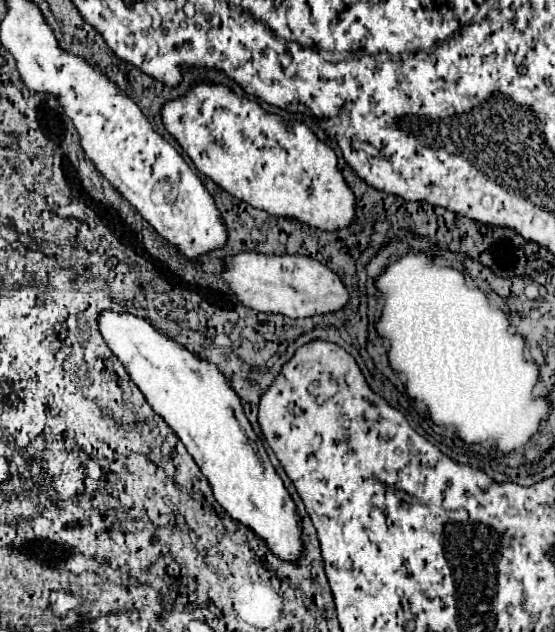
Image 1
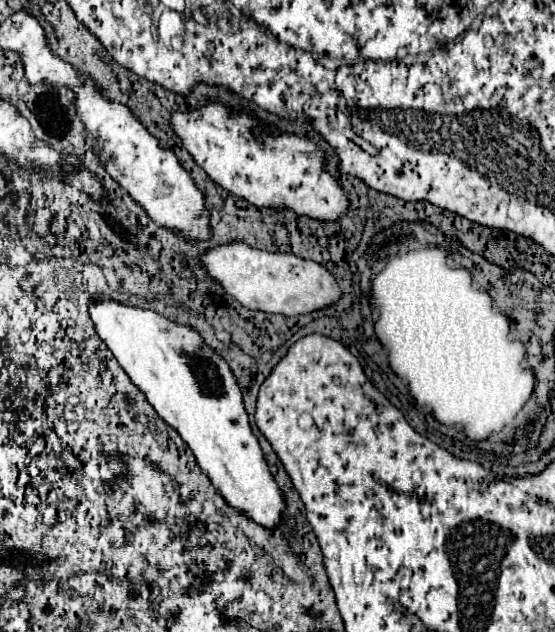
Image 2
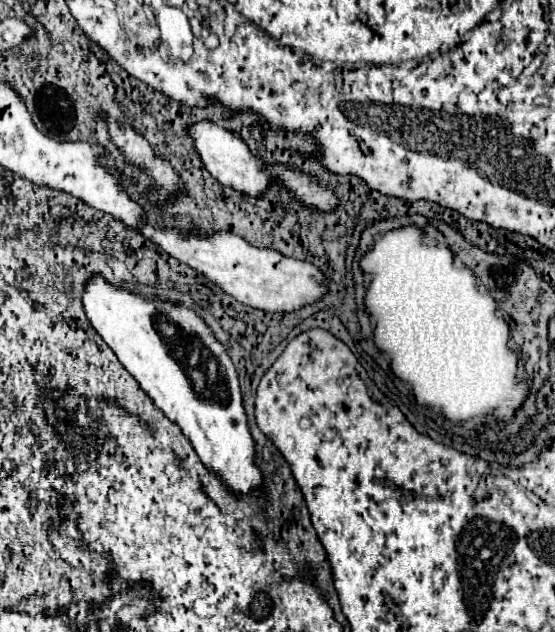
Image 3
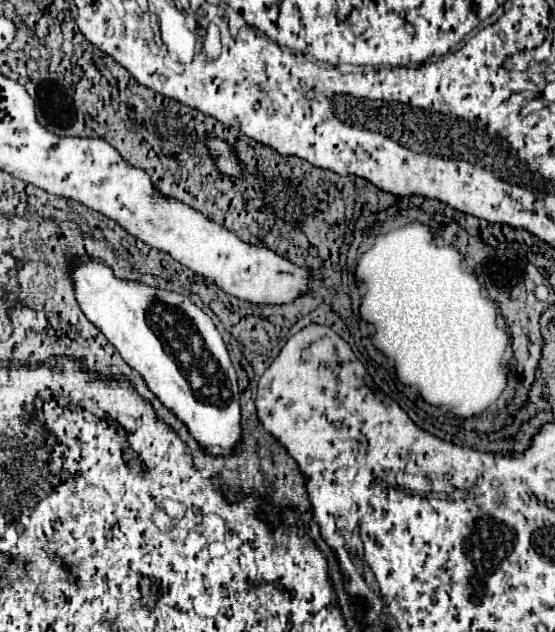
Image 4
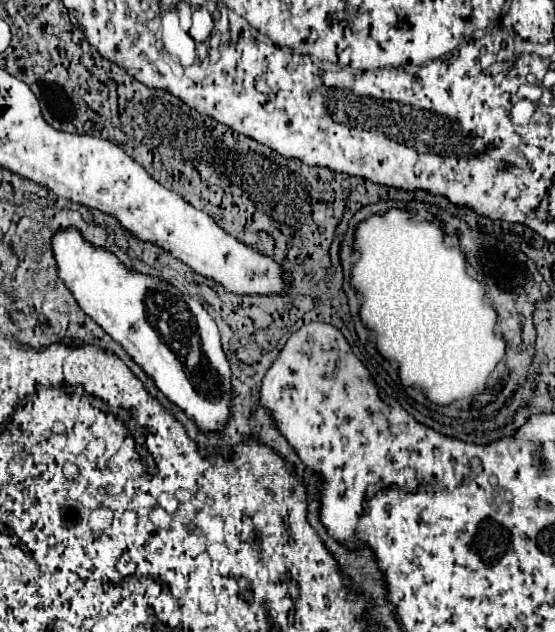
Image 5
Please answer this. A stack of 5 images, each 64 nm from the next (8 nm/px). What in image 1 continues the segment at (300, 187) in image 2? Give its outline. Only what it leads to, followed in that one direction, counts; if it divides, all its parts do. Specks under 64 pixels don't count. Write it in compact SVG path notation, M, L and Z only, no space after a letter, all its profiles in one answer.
M208 82L196 84L188 96L168 102L162 108L162 120L166 130L178 140L200 172L250 206L268 214L296 218L320 230L338 230L354 220L356 198L338 172L336 154L330 146L320 142L306 124L288 124L280 116L264 112L256 102L236 96L226 86L214 86Z

